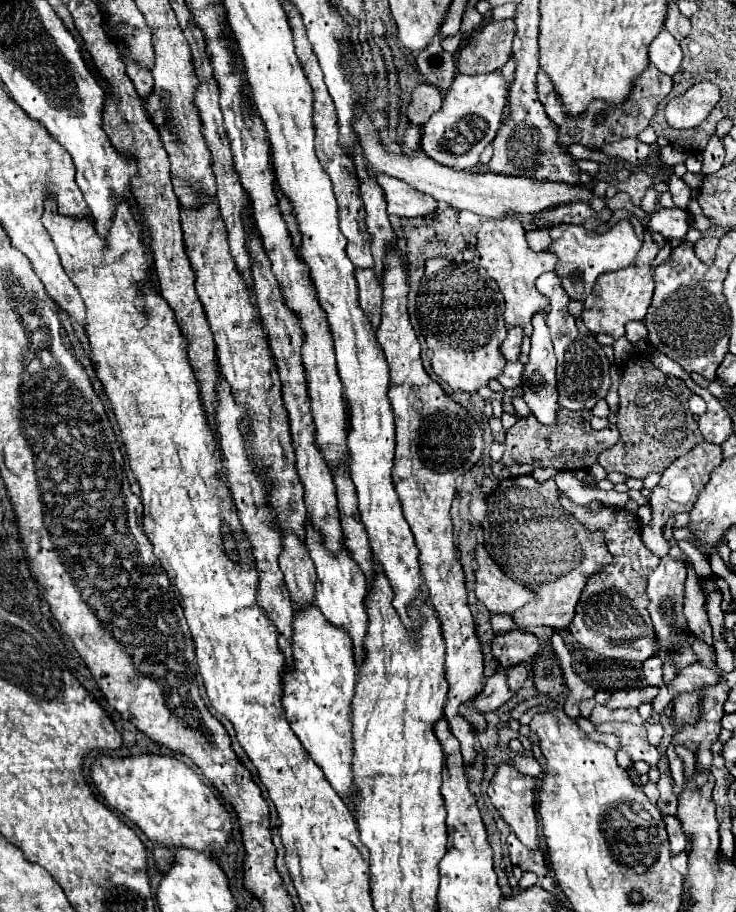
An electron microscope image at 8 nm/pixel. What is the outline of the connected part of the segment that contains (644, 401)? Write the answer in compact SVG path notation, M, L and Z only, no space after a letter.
M640 355L630 357L618 389L620 443L616 443L612 449L606 449L598 457L598 463L608 473L618 471L628 477L644 479L650 473L662 473L670 463L674 463L674 459L686 455L694 445L702 443L696 417L686 407L690 393L684 391L686 383L682 379L664 375Z

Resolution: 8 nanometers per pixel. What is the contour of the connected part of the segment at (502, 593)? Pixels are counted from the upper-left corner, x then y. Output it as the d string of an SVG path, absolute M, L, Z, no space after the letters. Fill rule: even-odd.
M476 545L474 559L478 563L476 569L476 597L486 605L490 613L506 613L512 615L516 609L534 599L534 591L524 585L508 579L500 567L490 559L484 545Z

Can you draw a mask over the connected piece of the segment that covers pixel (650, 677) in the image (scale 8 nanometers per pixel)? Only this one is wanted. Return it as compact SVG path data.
M650 657L644 663L644 675L646 675L648 685L660 687L662 685L662 659L660 657Z

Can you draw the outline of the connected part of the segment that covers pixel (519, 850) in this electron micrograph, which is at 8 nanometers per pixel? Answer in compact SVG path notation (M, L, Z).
M514 833L507 837L508 851L510 851L510 861L514 867L520 867L522 871L534 871L538 875L538 885L546 891L554 891L554 881L550 877L546 859L540 849L530 851L528 847L522 847L522 843L516 839Z

